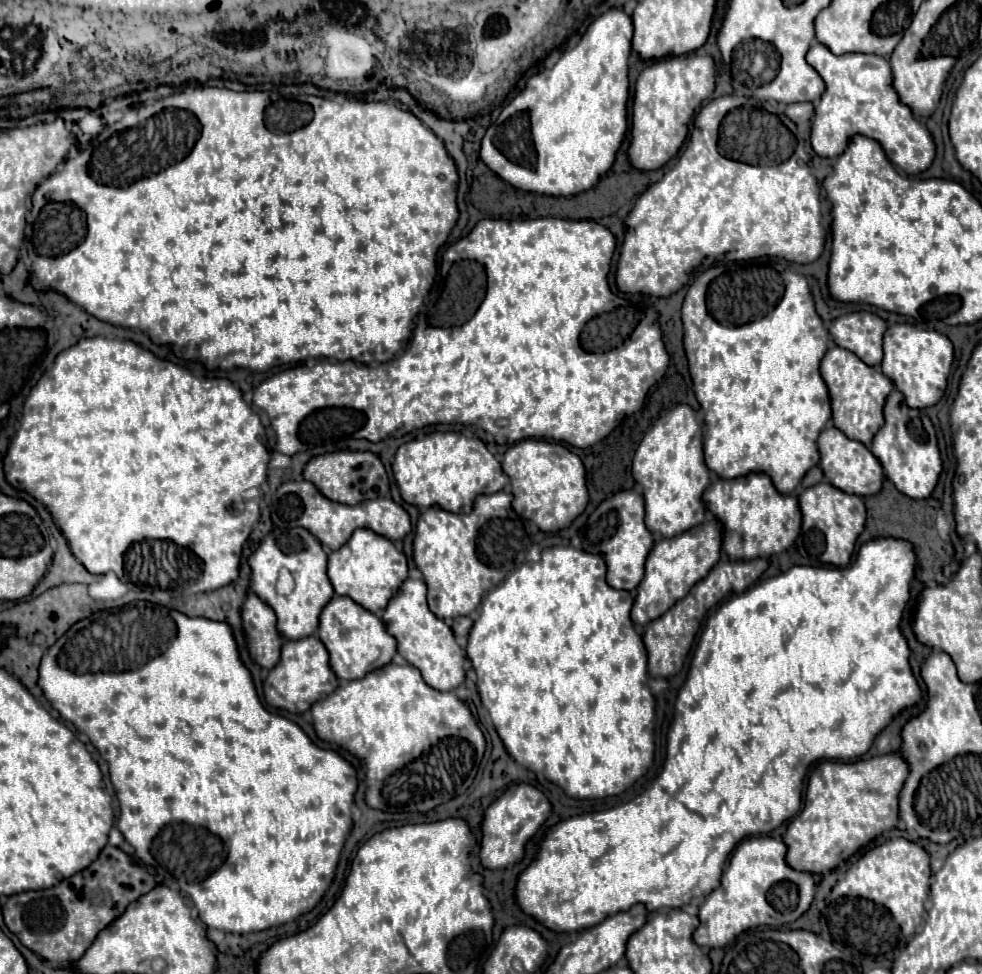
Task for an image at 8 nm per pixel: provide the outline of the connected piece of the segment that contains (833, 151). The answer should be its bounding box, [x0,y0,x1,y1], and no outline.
[806,43,936,175]

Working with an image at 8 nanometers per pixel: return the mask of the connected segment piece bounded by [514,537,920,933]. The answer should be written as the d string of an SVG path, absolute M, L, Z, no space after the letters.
M876 539L868 541L860 547L856 561L848 567L792 567L786 573L762 581L748 591L730 597L724 605L720 605L708 619L706 629L700 635L700 641L694 649L694 657L690 663L690 671L686 683L682 685L676 703L674 703L674 719L666 737L666 761L662 773L656 781L634 801L618 805L608 811L594 811L564 819L546 831L546 837L538 845L538 853L532 863L518 875L514 897L518 907L542 923L546 929L556 933L582 931L602 923L608 915L618 911L628 911L632 905L642 903L646 911L654 913L664 907L682 909L692 899L704 897L710 891L720 887L720 877L724 869L724 861L734 851L738 841L752 835L766 835L786 819L792 819L802 801L802 781L806 777L808 767L820 759L854 759L868 751L874 737L898 715L904 707L910 707L920 701L920 687L908 667L910 649L906 639L902 637L898 625L902 619L902 611L910 597L910 581L914 577L914 551L908 541L900 539Z

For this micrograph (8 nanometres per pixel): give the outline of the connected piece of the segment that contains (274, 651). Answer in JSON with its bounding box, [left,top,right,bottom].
[242,593,282,669]

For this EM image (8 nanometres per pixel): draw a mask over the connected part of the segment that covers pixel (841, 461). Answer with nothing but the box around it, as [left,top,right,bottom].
[818,427,884,497]

